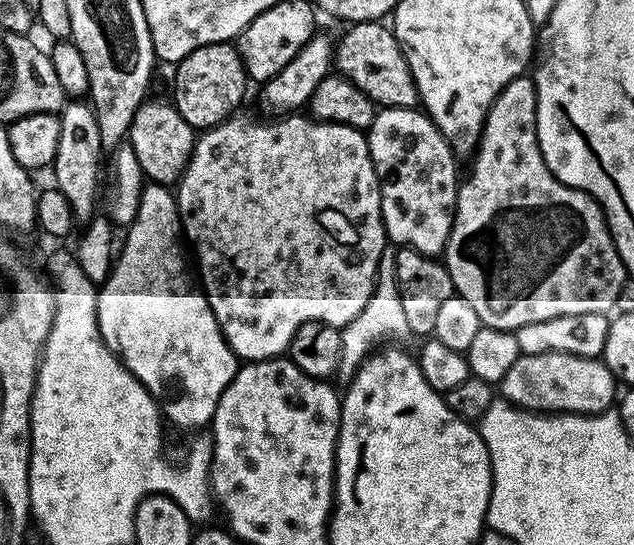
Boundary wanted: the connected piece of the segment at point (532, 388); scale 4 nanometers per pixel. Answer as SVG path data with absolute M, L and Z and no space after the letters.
M524 353L512 363L508 375L500 383L500 393L519 409L529 409L532 413L604 413L615 404L614 385L616 378L606 362L597 357L581 357L567 353Z

